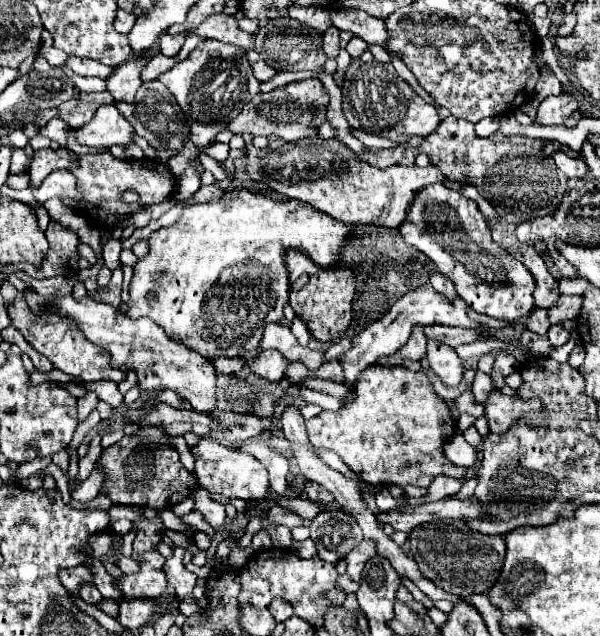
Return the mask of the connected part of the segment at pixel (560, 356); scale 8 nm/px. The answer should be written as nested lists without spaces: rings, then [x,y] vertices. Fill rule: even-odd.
[[[572,331],[572,337],[570,337],[570,341],[566,343],[566,345],[562,345],[562,347],[552,347],[550,349],[550,353],[548,353],[548,357],[552,357],[554,361],[558,361],[558,363],[566,363],[568,361],[568,355],[570,355],[570,351],[576,347],[576,331]]]

